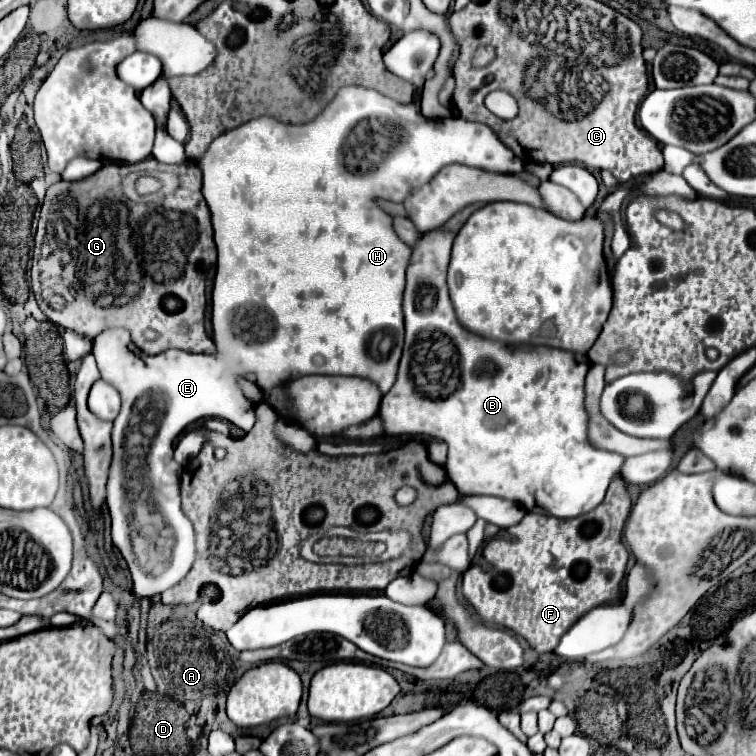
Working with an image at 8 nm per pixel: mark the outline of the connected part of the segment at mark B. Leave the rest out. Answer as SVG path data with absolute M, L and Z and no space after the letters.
M434 229L430 233L424 233L418 243L412 247L410 255L410 265L406 269L406 291L404 291L404 323L406 323L406 337L404 337L404 353L398 369L398 379L392 385L392 389L382 397L378 417L384 423L384 433L386 435L418 435L418 437L434 437L440 441L446 441L448 445L447 461L444 465L448 479L456 485L460 495L494 495L502 497L514 503L524 505L526 511L538 511L544 515L560 517L560 519L570 519L578 517L582 513L592 511L598 507L606 495L606 489L610 481L620 475L622 463L626 461L624 455L618 455L614 451L602 451L590 443L586 437L588 431L588 415L584 407L584 379L590 369L590 363L584 355L576 355L564 349L552 349L552 347L528 347L528 349L514 349L508 345L502 345L498 341L490 341L484 337L478 337L470 331L466 331L452 309L450 297L448 297L448 287L446 287L446 269L450 261L450 249L454 243L454 233L448 229Z

